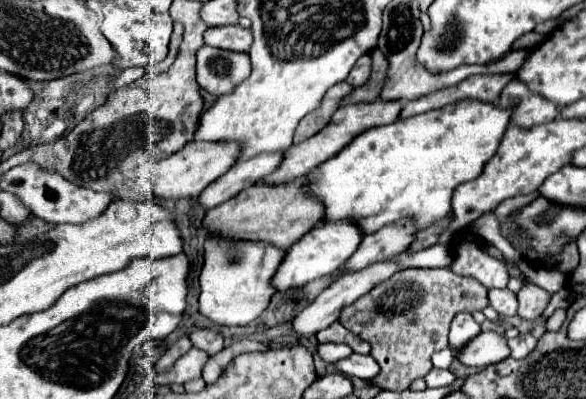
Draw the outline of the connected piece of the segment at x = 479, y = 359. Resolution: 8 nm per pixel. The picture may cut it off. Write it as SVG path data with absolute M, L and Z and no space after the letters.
M483 331L479 333L461 353L457 353L457 359L469 367L487 367L497 361L503 361L509 357L509 347L505 337L493 333L493 331Z

